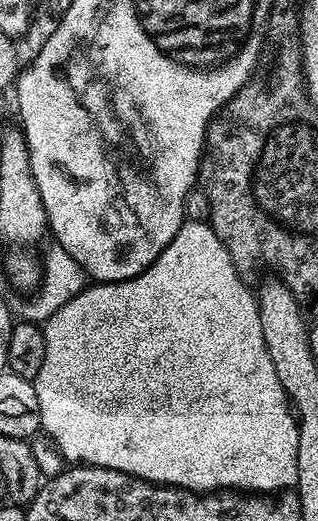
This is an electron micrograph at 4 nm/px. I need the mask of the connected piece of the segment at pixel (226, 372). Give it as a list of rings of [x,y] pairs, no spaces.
[[[187,220],[177,230],[173,242],[169,242],[169,246],[165,246],[161,255],[141,274],[128,280],[92,283],[45,321],[42,325],[45,362],[41,365],[41,374],[37,374],[33,383],[37,406],[41,410],[42,431],[64,461],[130,472],[132,476],[140,476],[153,484],[170,484],[197,493],[204,490],[246,490],[251,494],[271,494],[276,490],[291,490],[298,485],[299,426],[281,381],[277,378],[277,370],[273,370],[273,358],[269,358],[269,350],[263,350],[263,356],[207,356],[207,348],[219,348],[219,344],[211,344],[211,332],[207,332],[207,324],[261,324],[256,293],[247,289],[238,271],[240,269],[234,258],[223,240],[217,238],[210,223]]]

